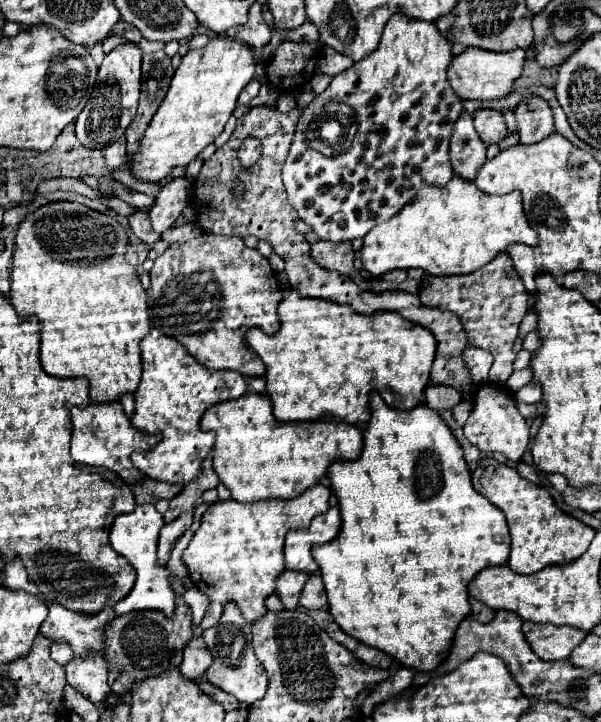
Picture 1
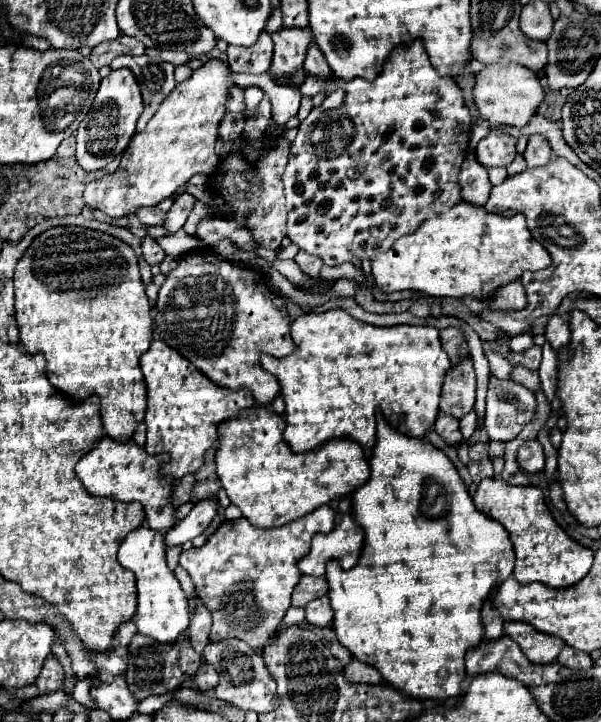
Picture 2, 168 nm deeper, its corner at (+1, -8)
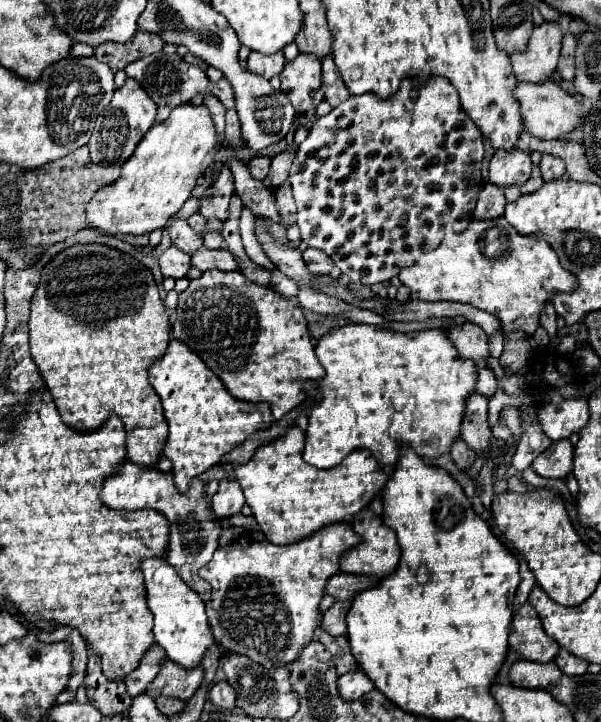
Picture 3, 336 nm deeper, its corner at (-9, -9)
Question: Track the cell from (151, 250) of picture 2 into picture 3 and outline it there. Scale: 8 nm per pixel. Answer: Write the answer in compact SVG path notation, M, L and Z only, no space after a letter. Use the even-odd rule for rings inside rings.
M174 245L168 247L160 259L160 269L162 269L162 275L164 277L172 277L172 279L180 279L180 277L186 277L188 269L190 269L190 257L186 253L180 253L180 249L176 249Z

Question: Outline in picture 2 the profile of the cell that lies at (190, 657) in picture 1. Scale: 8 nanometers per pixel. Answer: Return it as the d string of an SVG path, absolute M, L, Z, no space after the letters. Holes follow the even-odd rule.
M204 664L204 666L200 668L200 672L198 672L192 680L194 680L194 684L198 686L198 690L206 692L206 690L216 688L216 684L218 684L218 672L216 672L210 664Z

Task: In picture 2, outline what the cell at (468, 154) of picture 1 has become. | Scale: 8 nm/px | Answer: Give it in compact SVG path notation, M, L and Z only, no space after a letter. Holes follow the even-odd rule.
M468 154L466 164L462 164L460 184L462 184L462 200L464 202L476 204L476 206L486 204L492 184L488 180L486 168L482 168L482 164L478 164L474 154Z

